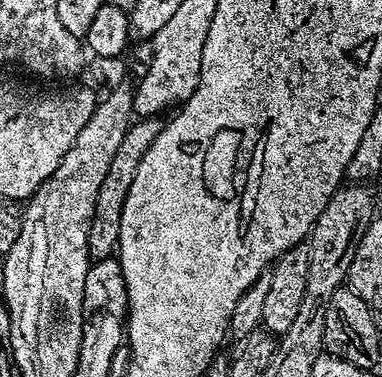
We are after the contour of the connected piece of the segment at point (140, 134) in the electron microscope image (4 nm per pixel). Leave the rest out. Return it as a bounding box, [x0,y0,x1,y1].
[86,118,163,261]

